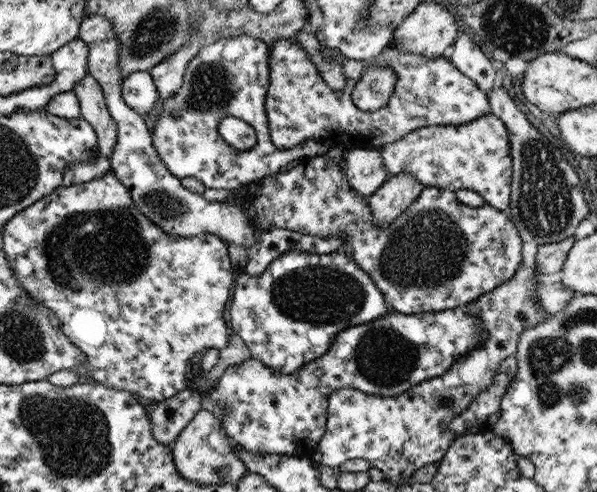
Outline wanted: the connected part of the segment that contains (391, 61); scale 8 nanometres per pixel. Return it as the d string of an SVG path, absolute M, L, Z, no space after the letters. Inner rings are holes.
M296 34L286 38L277 39L271 44L271 74L275 74L275 82L271 83L271 98L267 98L266 110L271 110L270 138L279 150L288 152L305 141L322 142L325 146L344 146L347 149L376 149L380 150L389 142L397 142L405 138L414 130L431 126L457 126L467 124L476 118L483 117L491 110L488 95L484 90L461 74L447 58L432 59L423 55L406 53L403 48L389 42L375 58L368 62L357 62L340 54L334 48L324 47L324 59L327 62L339 62L341 70L345 74L346 85L340 90L333 90L326 80L319 76L317 64L311 62L305 48L297 42ZM370 62L387 63L395 69L397 80L394 91L390 94L388 103L383 108L374 111L361 110L351 98L355 85L363 77L363 71L367 71Z

